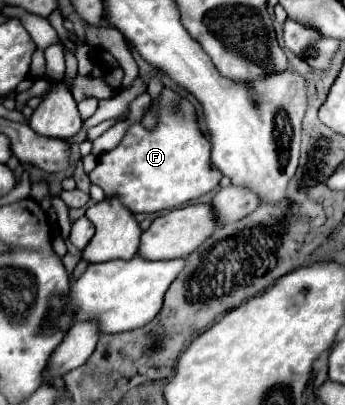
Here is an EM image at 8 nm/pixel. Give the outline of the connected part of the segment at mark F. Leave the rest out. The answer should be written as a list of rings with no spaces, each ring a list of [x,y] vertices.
[[[163,88],[161,100],[159,100],[159,124],[155,130],[145,130],[141,124],[133,124],[121,144],[97,158],[95,170],[89,174],[91,182],[101,186],[107,196],[119,196],[119,200],[131,210],[131,212],[159,212],[159,210],[171,210],[175,206],[187,204],[191,200],[197,200],[199,196],[211,192],[223,174],[211,164],[209,158],[211,144],[201,134],[197,116],[193,110],[193,104],[179,94],[175,94],[169,88]]]

